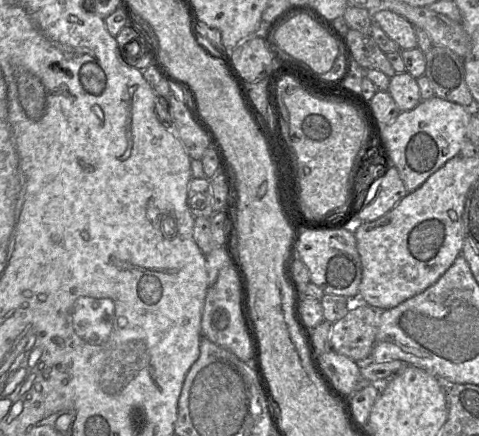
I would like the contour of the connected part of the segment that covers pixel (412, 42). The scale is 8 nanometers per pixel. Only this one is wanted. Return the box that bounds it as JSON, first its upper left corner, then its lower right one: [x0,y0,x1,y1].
[371,10,418,51]

